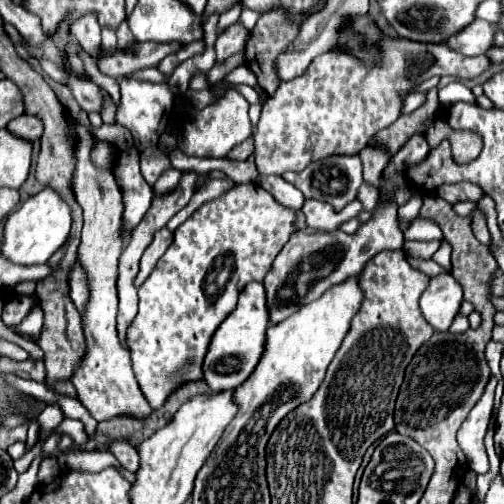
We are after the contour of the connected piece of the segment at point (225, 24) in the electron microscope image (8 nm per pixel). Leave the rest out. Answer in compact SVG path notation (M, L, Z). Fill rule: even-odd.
M233 6L231 10L227 10L227 12L223 12L221 16L219 16L219 22L217 22L217 32L223 32L225 28L229 28L231 24L235 24L237 22L237 18L239 18L239 14L241 14L241 6Z

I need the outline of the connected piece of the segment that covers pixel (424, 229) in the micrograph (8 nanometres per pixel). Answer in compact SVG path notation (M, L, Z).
M415 220L415 224L405 230L405 240L443 240L443 234L435 222Z

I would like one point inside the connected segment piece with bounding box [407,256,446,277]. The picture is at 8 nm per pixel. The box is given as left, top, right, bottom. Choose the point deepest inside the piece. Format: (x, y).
(429, 267)

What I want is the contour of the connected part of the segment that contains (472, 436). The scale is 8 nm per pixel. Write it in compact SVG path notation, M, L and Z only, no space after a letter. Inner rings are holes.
M493 376L485 388L483 398L473 406L473 410L469 412L467 420L463 422L463 426L457 434L457 442L463 450L463 454L467 456L469 468L477 474L489 472L489 458L487 458L483 440L485 440L493 404L495 404L495 386L497 386L497 378Z

